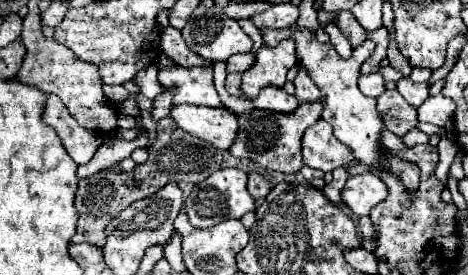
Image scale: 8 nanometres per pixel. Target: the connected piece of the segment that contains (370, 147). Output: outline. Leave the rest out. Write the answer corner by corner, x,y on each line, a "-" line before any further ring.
259,28
261,36
263,36
263,44
265,46
277,46
281,40
295,40
297,46
297,64
301,68
307,70
309,78
319,86
321,90
321,102
323,102
323,112
321,118
325,122
329,122
333,126
333,134
337,140
341,140
343,144
347,144
351,148
351,152
355,152
355,158
359,162
367,162
373,168
379,164
383,168
391,168
393,172
399,172
401,180
405,182
407,190
415,190
419,186
419,172
413,164
403,164
397,156
389,156
381,144
379,144
379,136
383,130
383,118
379,116
377,108
375,108
375,98
363,96
357,81
360,77
360,67
375,50
375,42
373,40
365,40
359,48
353,50
353,56
345,60
341,58
333,45
328,42
321,44
315,38
315,32
309,28
281,28
281,30
273,30
273,28

